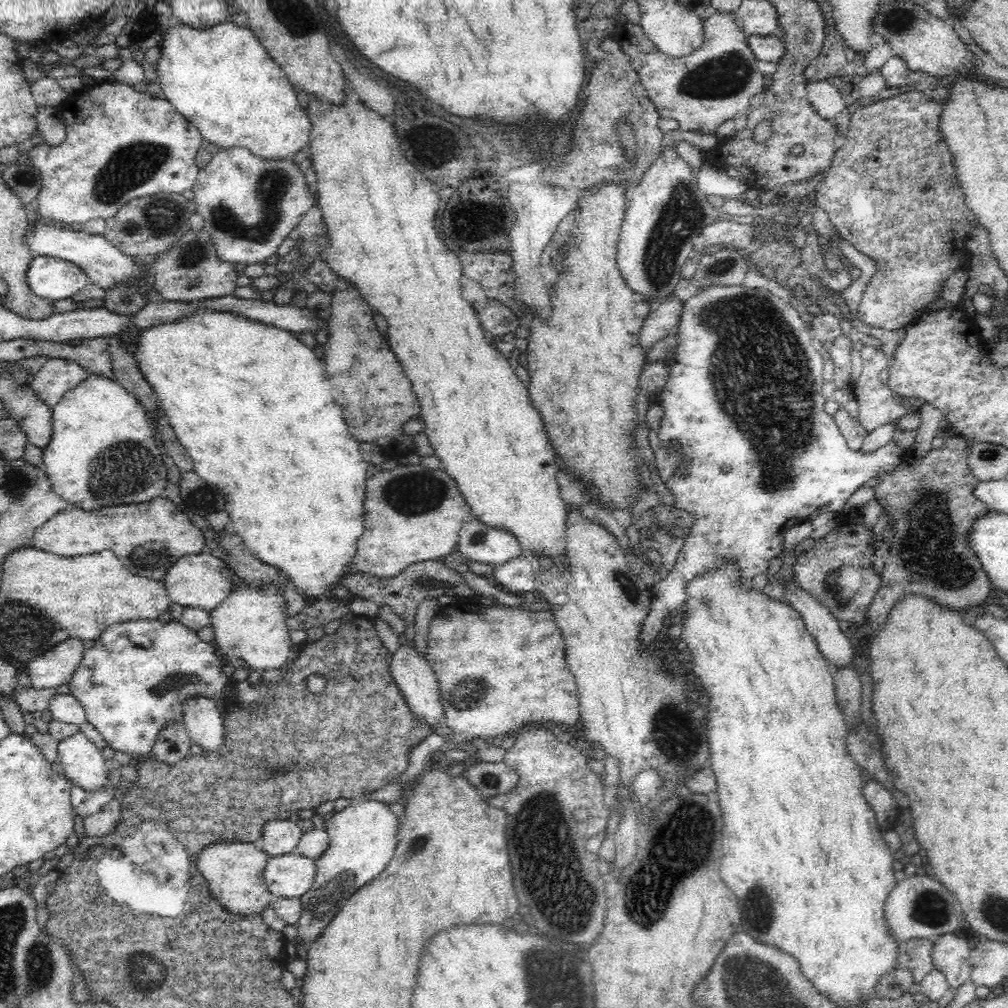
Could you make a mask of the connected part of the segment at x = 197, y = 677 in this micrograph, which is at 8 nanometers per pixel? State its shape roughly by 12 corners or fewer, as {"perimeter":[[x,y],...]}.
{"perimeter":[[180,623],[114,624],[68,684],[106,745],[151,758],[194,696],[231,695]]}

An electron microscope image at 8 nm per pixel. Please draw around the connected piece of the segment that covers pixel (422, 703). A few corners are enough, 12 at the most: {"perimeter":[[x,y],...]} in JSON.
{"perimeter":[[402,646],[390,675],[406,705],[435,732],[444,720],[428,662]]}

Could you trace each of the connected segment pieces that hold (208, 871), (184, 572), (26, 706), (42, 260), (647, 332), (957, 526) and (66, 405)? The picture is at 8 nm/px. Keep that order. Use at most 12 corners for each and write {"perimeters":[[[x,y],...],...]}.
{"perimeters":[[[212,842],[198,871],[230,915],[272,902],[257,842]],[[208,551],[180,557],[162,581],[172,604],[208,613],[235,587]],[[19,674],[12,698],[23,713],[44,712],[54,689],[34,689]],[[35,256],[31,292],[52,302],[89,283],[82,269],[53,256]],[[667,298],[639,332],[646,354],[678,325],[682,301]],[[956,434],[875,475],[892,527],[864,624],[922,595],[978,609],[970,442]],[[90,373],[51,410],[41,466],[84,511],[162,496],[143,406]]]}

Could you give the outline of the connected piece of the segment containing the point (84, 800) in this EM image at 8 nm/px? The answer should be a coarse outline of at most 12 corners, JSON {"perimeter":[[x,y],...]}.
{"perimeter":[[108,764],[109,785],[90,792],[71,789],[76,815],[100,812],[114,798],[120,770]]}

